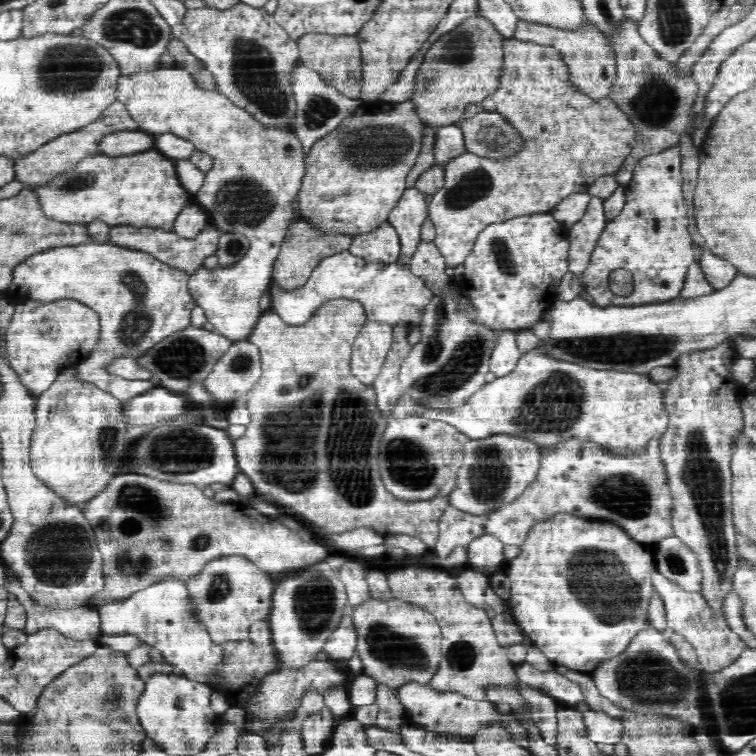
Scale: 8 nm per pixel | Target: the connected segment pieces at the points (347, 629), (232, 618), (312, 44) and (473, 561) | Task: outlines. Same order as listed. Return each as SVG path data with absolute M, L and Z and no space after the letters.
M350 615L342 617L325 642L322 656L329 661L348 661L357 654L357 632Z
M230 555L216 558L186 583L190 584L190 599L198 600L198 612L202 612L202 620L206 620L206 631L210 639L218 646L224 641L239 641L249 634L249 628L258 620L268 620L272 610L274 582L269 573L258 568L244 556Z
M306 33L298 40L299 62L315 70L328 86L334 87L347 97L359 100L362 96L361 48L355 35L340 33Z
M491 534L471 540L467 546L467 564L486 574L492 574L490 570L494 568L500 571L506 564L503 542Z

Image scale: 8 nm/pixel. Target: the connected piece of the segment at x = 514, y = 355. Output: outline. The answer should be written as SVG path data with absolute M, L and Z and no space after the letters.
M494 329L497 332L497 344L490 354L489 367L496 377L510 374L516 368L522 354L516 345L517 332L514 330Z

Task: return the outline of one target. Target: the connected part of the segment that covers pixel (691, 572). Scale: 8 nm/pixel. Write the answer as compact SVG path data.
M675 535L656 544L651 551L660 574L686 592L700 592L703 574L697 556Z

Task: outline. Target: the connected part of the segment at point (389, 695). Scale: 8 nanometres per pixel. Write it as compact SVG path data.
M377 684L376 700L378 705L378 718L376 727L400 732L405 724L405 712L402 705L399 704L398 692L388 686Z

